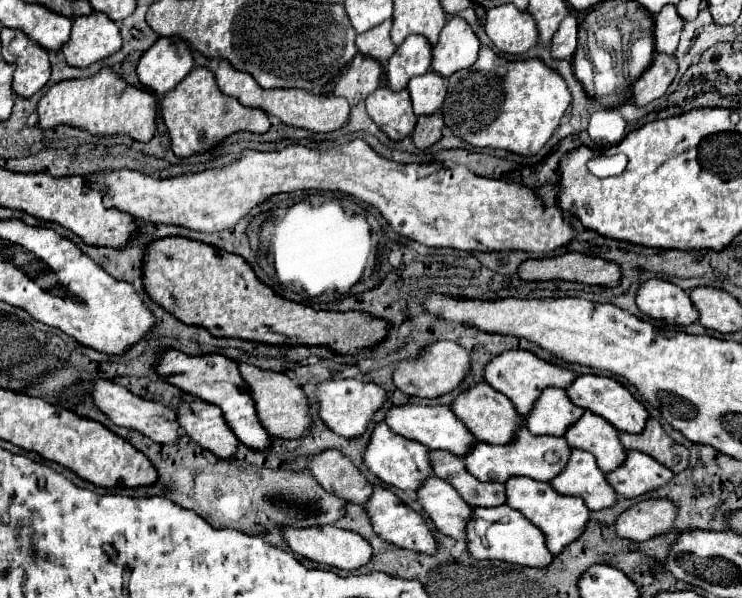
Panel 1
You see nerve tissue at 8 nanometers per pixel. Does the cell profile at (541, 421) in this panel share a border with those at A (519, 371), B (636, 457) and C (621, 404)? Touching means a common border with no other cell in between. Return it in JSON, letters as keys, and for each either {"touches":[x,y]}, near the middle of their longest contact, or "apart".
{"A":{"touches":[541,394]},"B":"apart","C":{"touches":[573,402]}}

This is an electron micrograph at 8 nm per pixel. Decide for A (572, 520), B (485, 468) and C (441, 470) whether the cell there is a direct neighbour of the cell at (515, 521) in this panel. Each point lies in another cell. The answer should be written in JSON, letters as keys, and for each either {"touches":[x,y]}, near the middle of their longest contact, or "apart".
{"A":{"touches":[534,524]},"B":"apart","C":{"touches":[490,506]}}

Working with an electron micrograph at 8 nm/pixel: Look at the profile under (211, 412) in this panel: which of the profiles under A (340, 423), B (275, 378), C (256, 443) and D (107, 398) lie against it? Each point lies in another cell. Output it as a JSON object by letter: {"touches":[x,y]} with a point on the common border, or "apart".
{"A":"apart","B":"apart","C":{"touches":[223,416]},"D":{"touches":[179,422]}}

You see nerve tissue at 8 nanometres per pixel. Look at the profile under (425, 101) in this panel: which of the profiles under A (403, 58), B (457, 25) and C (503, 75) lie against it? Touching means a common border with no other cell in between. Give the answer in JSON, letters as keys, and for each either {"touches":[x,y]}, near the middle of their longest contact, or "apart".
{"A":{"touches":[415,76]},"B":{"touches":[438,74]},"C":{"touches":[445,94]}}

